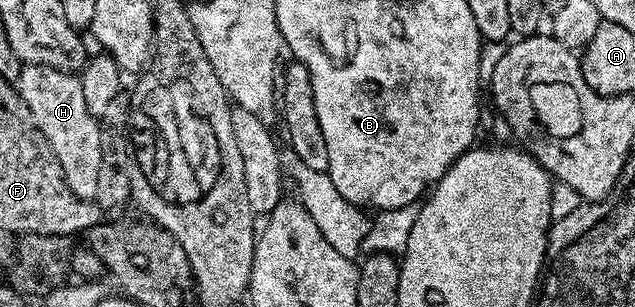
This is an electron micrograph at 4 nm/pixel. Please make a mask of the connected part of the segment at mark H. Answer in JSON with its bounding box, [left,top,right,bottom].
[18,64,102,201]

